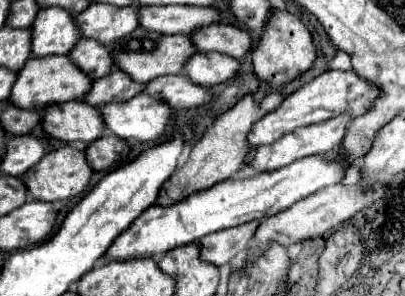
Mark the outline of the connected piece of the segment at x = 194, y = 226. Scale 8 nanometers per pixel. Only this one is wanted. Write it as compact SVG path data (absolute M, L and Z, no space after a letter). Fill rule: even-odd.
M327 154L307 156L289 166L277 168L273 172L261 172L249 178L231 178L209 190L199 194L191 194L189 198L171 204L171 206L149 206L145 214L141 214L111 246L107 252L119 260L133 260L137 256L157 256L165 254L183 244L191 244L201 240L203 236L233 228L251 220L261 220L265 216L273 216L281 210L287 210L301 198L309 194L341 182L345 176L345 164L341 160L329 160Z

